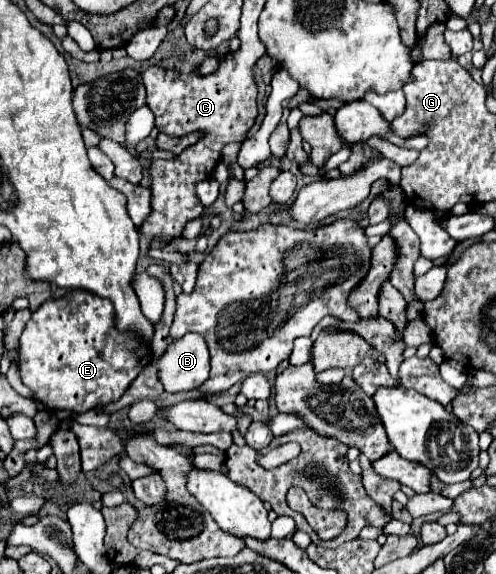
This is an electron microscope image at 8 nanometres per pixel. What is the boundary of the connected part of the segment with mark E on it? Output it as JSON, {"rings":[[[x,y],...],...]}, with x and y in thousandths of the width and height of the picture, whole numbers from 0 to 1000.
{"rings":[[[165,503],[137,507],[121,521],[97,521],[85,528],[85,535],[65,545],[48,570],[36,611],[40,657],[44,667],[65,681],[69,695],[89,702],[97,716],[141,716],[153,723],[238,699],[290,636],[298,636],[310,622],[298,601],[290,605],[266,584],[246,584],[230,573],[230,535],[218,521]]]}

